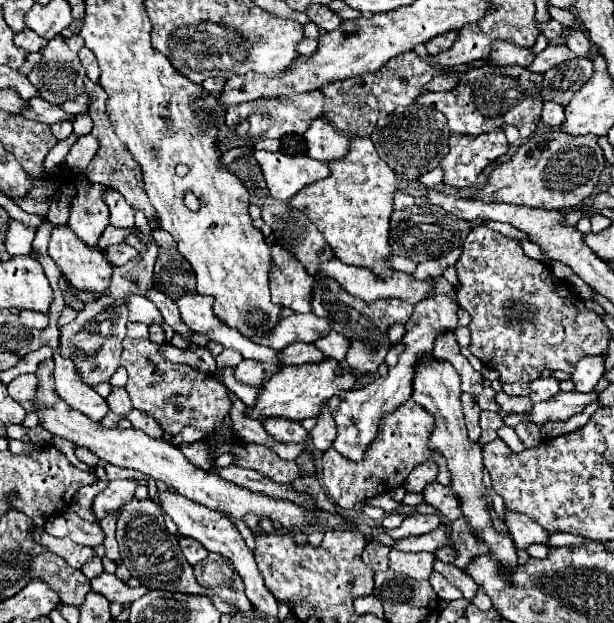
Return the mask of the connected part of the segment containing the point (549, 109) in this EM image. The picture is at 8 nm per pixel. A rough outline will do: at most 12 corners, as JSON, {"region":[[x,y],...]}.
{"region":[[543,104],[541,120],[547,126],[563,122],[563,106]]}

